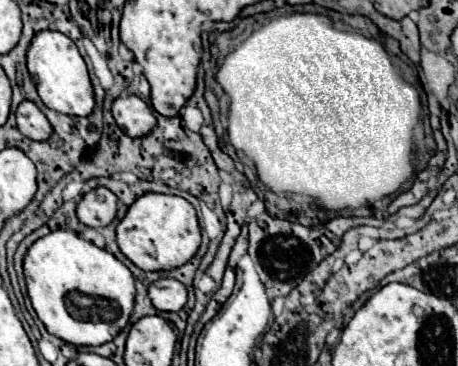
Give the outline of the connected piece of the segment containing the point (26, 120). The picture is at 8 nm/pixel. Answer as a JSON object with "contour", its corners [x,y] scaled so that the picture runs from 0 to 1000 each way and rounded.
{"contour":[[[57,273],[39,290],[35,339],[39,339],[39,355],[70,383],[105,383],[114,366],[109,333],[87,306],[87,295],[66,273]]]}

